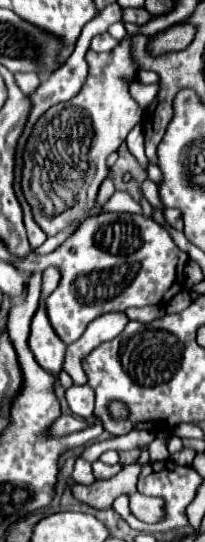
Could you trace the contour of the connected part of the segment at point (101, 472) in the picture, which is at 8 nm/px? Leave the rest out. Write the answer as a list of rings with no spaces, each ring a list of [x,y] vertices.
[[[94,461],[92,469],[94,469],[94,477],[96,479],[110,479],[110,477],[114,477],[122,469],[122,465],[118,463],[118,465],[110,467],[110,465],[104,465],[102,461]]]

